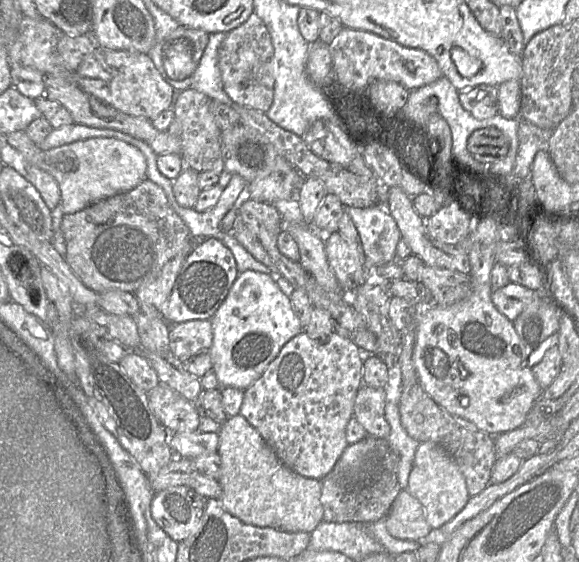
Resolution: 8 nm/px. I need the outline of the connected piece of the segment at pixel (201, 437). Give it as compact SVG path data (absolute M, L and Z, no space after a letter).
M174 432L169 444L175 455L193 459L203 453L217 452L219 447L218 432Z

